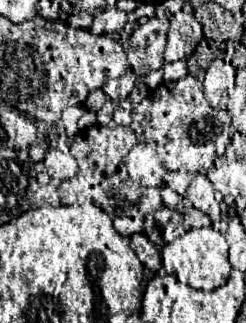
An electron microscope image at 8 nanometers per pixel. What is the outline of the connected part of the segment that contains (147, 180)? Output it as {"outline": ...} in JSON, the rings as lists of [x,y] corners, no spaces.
{"outline":[[[142,141],[136,147],[132,147],[126,155],[126,169],[134,183],[140,183],[140,187],[162,187],[166,169],[158,161],[156,145]]]}

